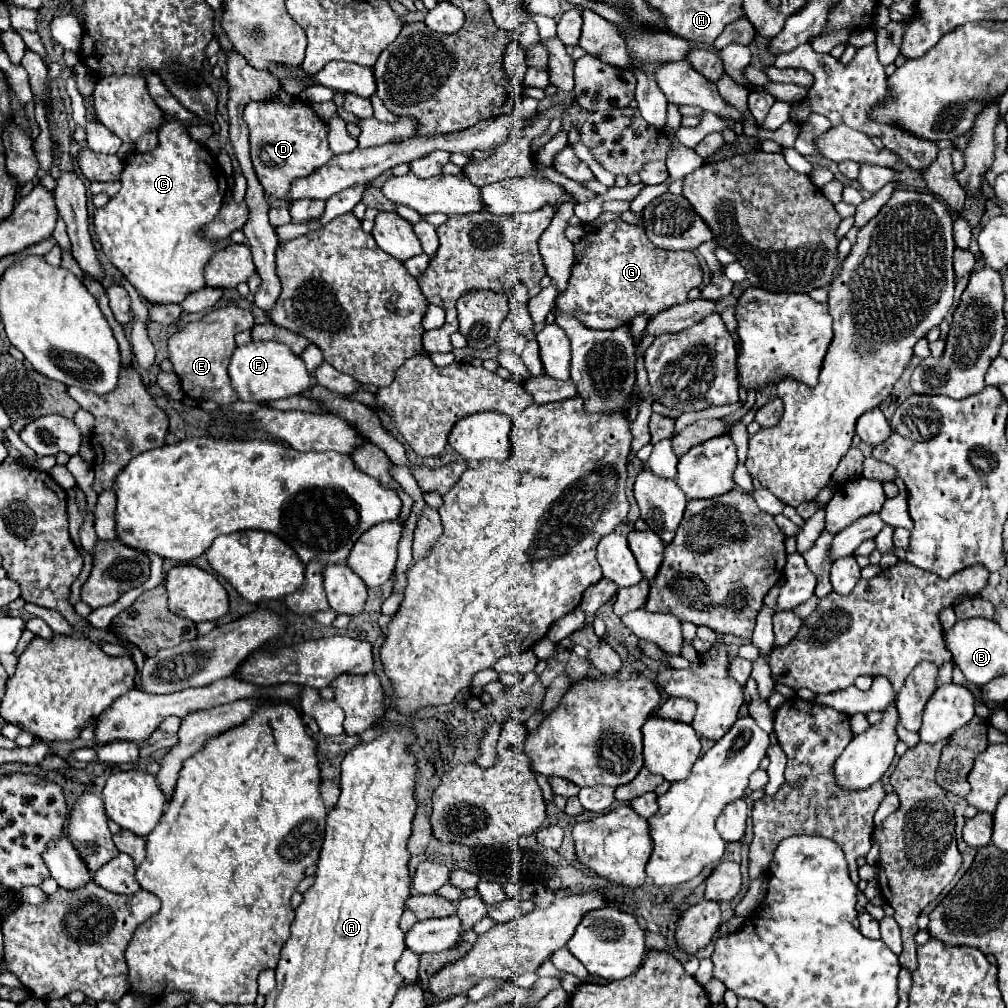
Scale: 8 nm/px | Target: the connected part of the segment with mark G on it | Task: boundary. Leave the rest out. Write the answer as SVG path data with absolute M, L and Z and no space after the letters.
M611 220L599 226L597 232L589 240L591 240L591 246L575 262L571 270L567 290L561 296L557 296L557 302L555 302L555 310L575 314L575 318L583 322L587 328L593 328L593 330L619 328L619 326L631 324L631 320L643 312L651 318L659 314L661 310L667 310L679 302L685 302L689 290L695 286L701 286L703 272L701 272L695 252L655 248L655 244L651 244L651 240L647 238L641 226L633 226L623 220Z

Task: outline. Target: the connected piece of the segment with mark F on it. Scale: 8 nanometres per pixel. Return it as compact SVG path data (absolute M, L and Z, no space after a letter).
M249 342L237 346L229 364L229 376L235 392L247 402L265 402L301 394L311 386L311 376L295 352L281 342Z

